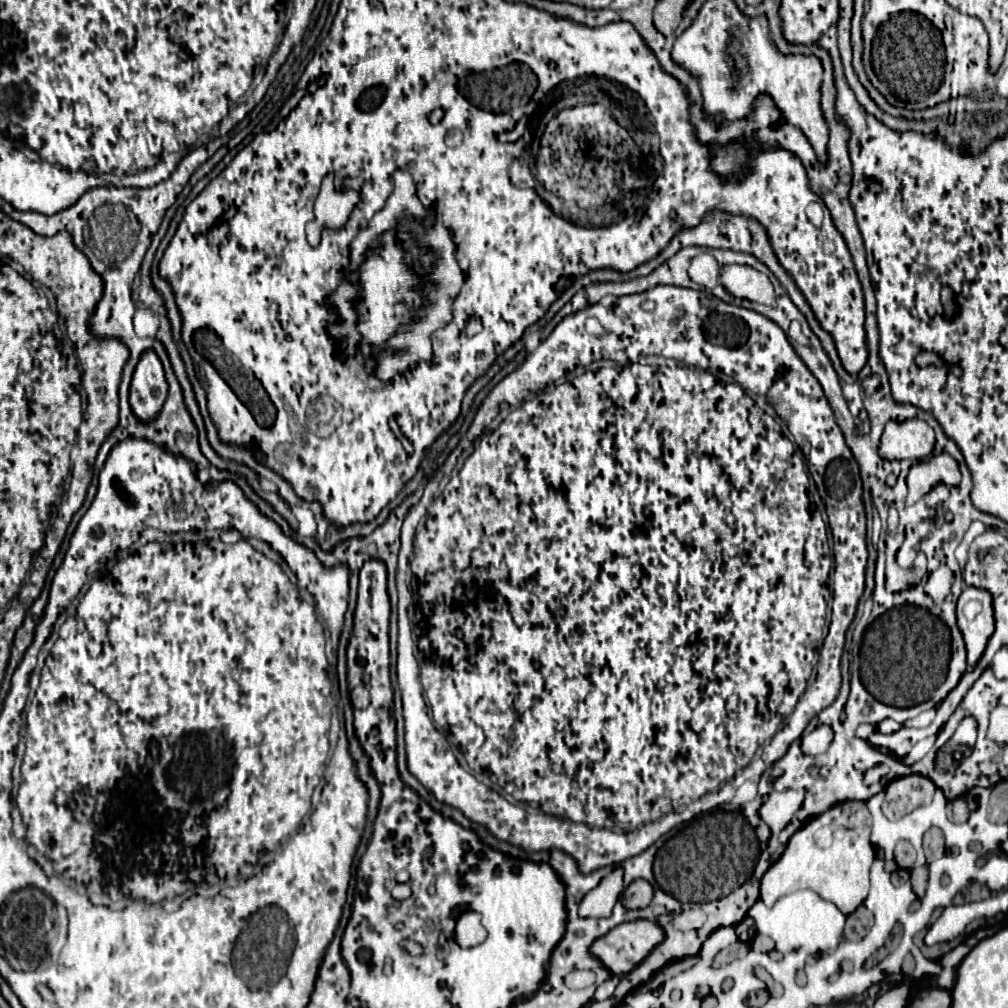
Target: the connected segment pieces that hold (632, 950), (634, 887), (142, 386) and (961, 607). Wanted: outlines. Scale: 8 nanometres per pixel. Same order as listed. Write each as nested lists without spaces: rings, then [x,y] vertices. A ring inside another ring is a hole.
[[[636,920],[612,928],[590,946],[590,954],[596,956],[606,970],[614,976],[624,976],[636,968],[650,950],[664,940],[664,932],[656,922]]]
[[[634,880],[622,894],[622,906],[628,910],[646,908],[652,902],[652,886],[646,880]]]
[[[146,352],[134,370],[130,386],[130,406],[138,422],[142,424],[152,422],[162,410],[166,394],[168,384],[164,378],[162,364],[156,354]]]
[[[966,588],[958,598],[958,628],[964,636],[966,650],[968,650],[968,666],[974,666],[984,652],[988,638],[994,632],[994,616],[992,616],[992,596],[980,588]],[[970,600],[978,600],[980,606],[972,612],[968,608]]]

